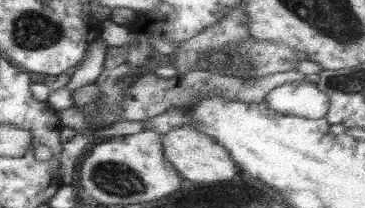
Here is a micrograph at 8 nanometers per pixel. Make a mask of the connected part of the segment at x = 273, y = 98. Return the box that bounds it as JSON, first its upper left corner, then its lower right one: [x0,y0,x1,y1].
[263,80,328,120]

